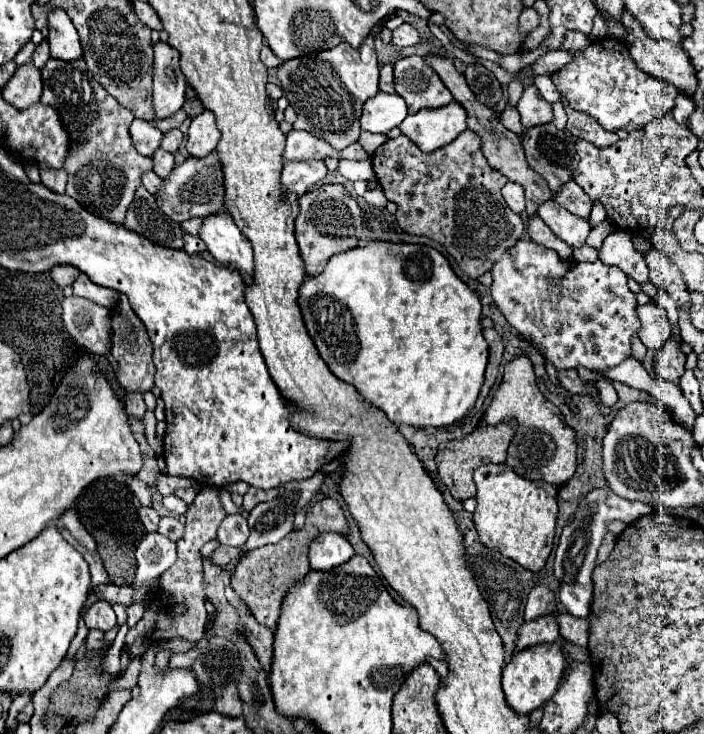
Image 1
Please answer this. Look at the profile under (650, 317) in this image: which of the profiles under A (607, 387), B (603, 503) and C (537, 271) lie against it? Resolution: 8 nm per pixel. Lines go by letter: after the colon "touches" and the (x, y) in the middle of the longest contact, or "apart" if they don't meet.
A: apart
B: apart
C: touches (638, 320)

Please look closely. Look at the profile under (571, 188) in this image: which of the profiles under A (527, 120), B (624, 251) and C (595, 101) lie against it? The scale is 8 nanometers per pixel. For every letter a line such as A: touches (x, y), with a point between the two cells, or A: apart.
A: apart
B: apart
C: apart

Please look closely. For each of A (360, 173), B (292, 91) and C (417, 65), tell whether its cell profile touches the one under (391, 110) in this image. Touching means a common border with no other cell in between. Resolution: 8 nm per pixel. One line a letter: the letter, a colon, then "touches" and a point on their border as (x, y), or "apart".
A: apart
B: touches (361, 109)
C: touches (404, 101)

